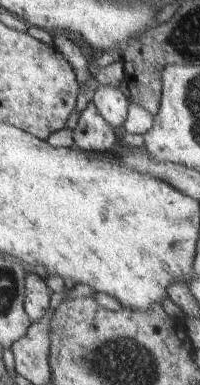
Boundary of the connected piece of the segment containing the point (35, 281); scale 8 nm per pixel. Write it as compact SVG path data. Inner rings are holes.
M31 267L26 273L26 290L24 304L27 313L33 322L39 321L50 308L53 291L47 281L41 279Z

